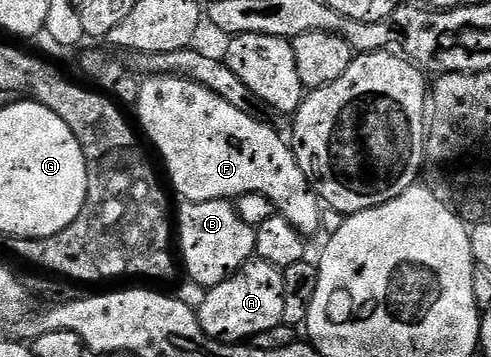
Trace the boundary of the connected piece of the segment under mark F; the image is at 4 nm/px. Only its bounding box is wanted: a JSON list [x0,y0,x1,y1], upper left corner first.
[134,76,325,238]

